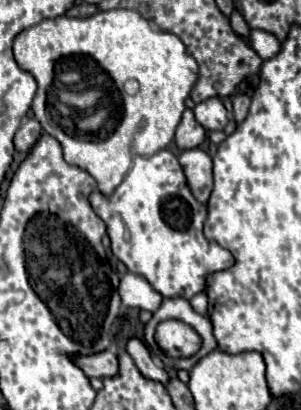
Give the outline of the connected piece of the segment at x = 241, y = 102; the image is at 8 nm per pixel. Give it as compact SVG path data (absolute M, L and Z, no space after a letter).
M238 93L238 95L232 97L232 105L234 105L234 119L236 119L236 123L244 121L244 117L248 115L250 97L246 93Z

